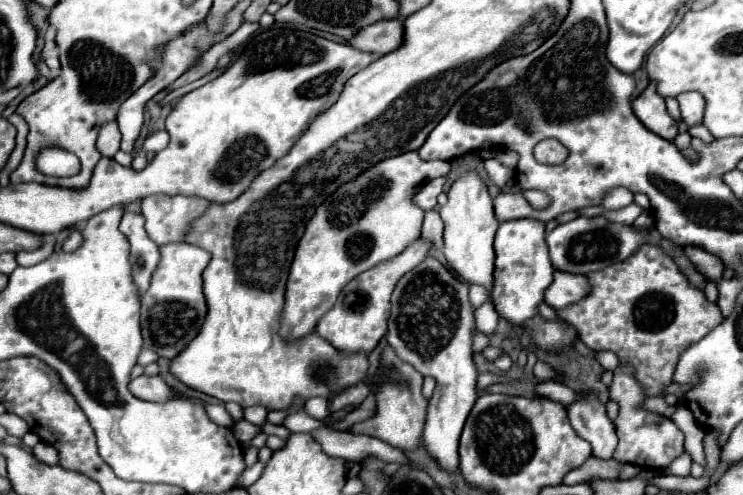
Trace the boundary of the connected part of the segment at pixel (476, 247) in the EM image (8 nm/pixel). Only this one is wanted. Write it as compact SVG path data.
M462 174L448 190L448 202L440 208L444 222L444 256L450 268L468 284L480 284L488 290L488 302L492 302L490 290L494 282L494 234L500 222L494 216L492 198L488 196L486 184L474 174Z

